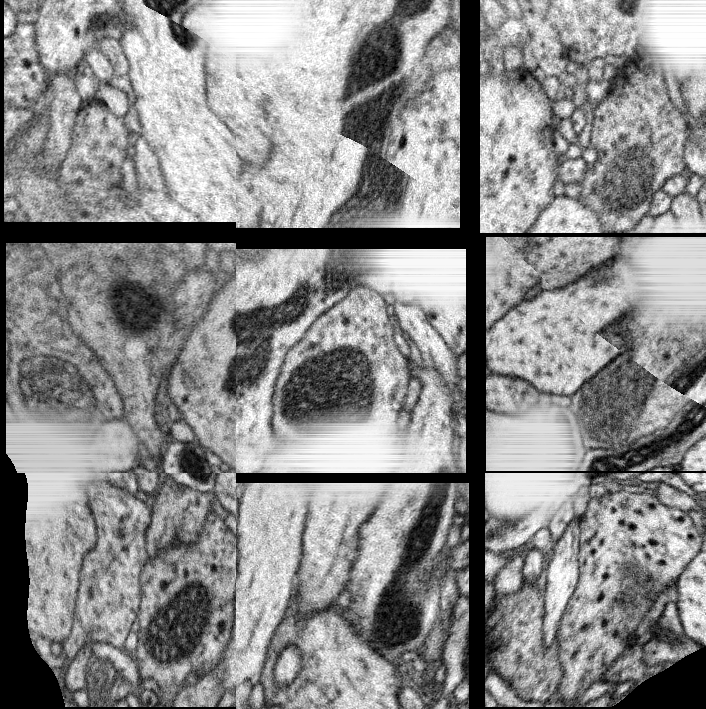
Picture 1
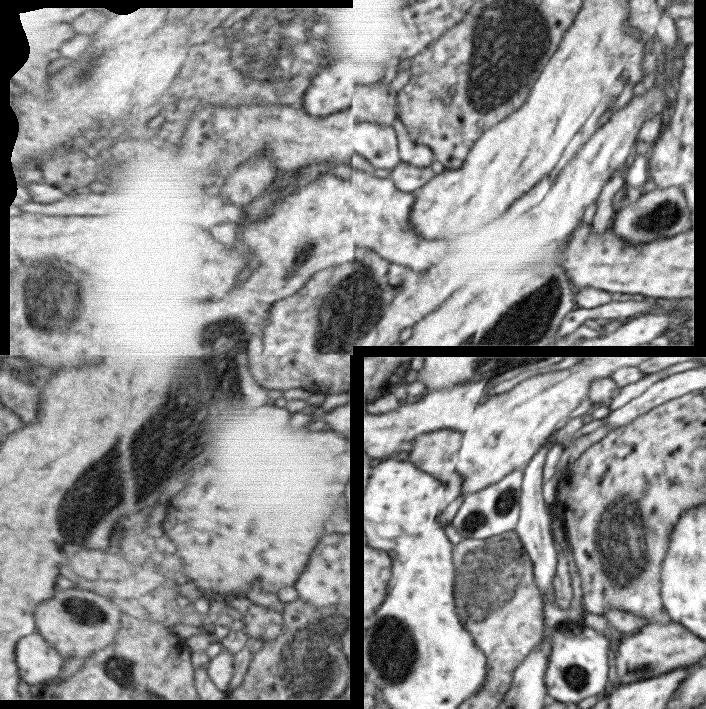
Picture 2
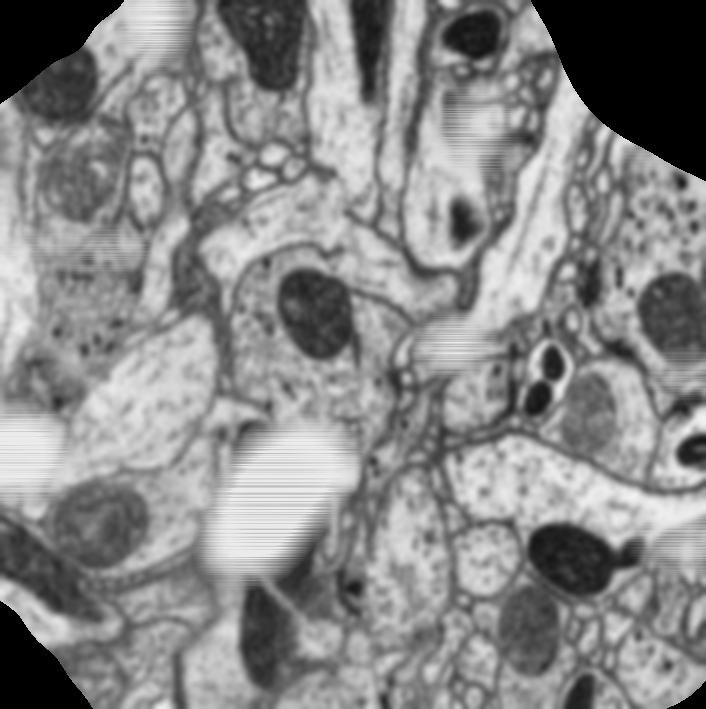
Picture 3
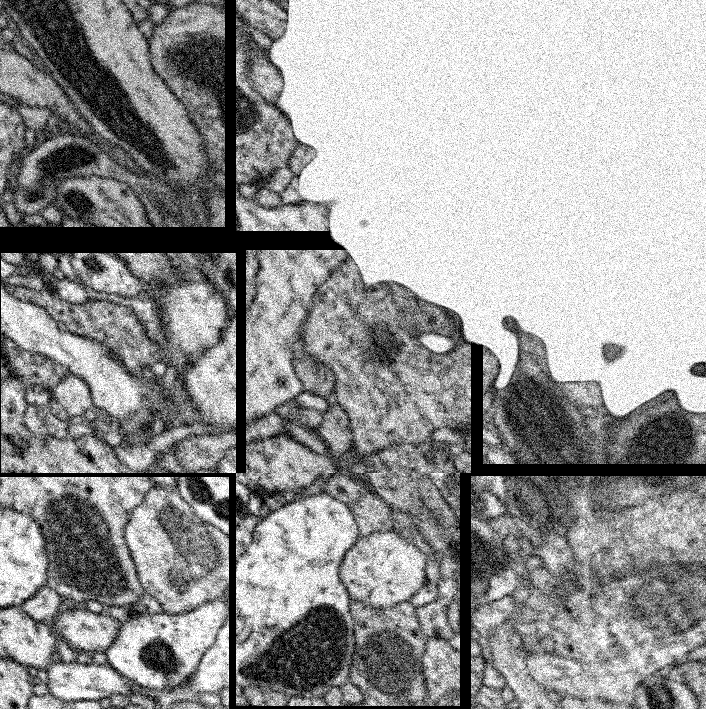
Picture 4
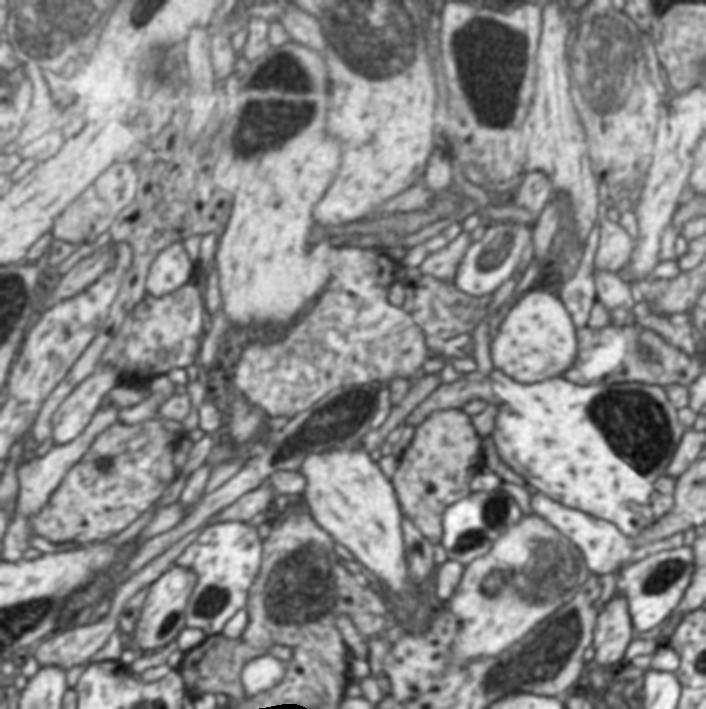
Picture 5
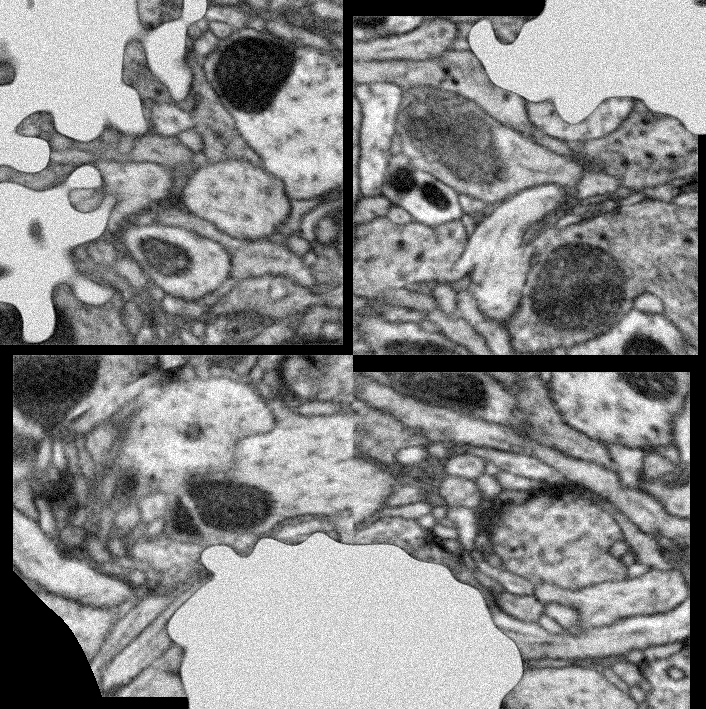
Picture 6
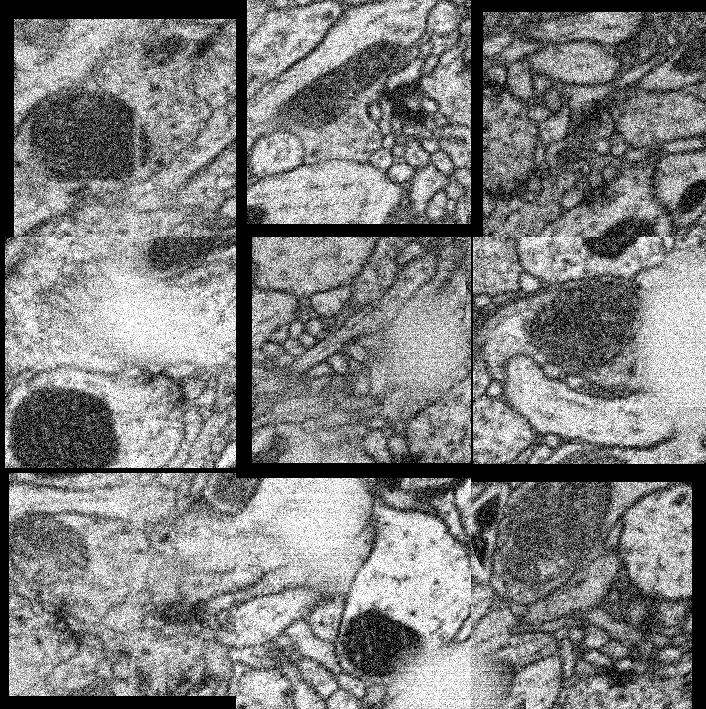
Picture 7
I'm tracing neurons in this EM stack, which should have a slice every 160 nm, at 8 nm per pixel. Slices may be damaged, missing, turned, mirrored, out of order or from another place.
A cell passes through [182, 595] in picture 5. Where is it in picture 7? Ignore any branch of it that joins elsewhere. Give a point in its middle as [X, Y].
[685, 183]

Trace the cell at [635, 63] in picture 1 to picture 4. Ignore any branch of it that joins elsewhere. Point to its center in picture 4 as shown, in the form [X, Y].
[386, 667]

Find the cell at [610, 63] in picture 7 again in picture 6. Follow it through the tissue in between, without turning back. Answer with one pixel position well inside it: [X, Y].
[655, 591]

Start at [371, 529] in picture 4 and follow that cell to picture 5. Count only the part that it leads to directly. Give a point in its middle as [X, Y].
[481, 385]

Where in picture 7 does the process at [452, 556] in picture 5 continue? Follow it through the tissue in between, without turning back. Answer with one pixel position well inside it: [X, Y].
[472, 531]

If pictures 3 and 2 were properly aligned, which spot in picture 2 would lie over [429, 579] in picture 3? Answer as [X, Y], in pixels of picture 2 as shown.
[275, 533]

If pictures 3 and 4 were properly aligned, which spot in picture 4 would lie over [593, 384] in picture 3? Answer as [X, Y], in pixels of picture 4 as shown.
[182, 534]

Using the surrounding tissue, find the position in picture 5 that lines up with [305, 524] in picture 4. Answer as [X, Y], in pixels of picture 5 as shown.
[516, 429]

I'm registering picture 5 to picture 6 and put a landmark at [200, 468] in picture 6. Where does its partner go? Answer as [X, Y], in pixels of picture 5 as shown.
[324, 137]

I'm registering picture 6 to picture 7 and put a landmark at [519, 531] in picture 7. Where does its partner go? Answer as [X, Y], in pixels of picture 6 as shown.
[444, 158]

